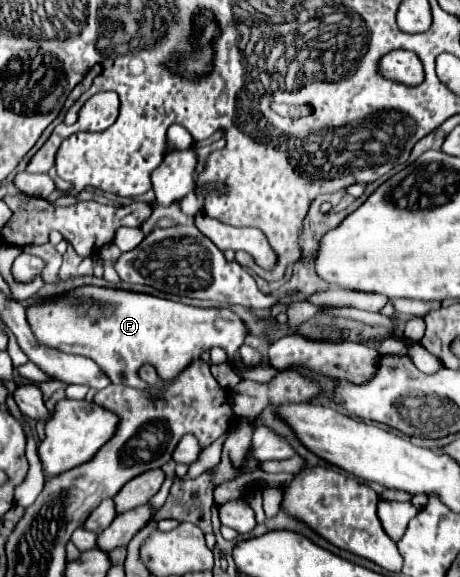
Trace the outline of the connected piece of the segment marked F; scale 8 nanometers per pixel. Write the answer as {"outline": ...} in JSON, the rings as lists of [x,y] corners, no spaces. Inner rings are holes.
{"outline":[[[83,286],[53,302],[41,302],[27,310],[27,320],[41,344],[87,356],[97,362],[113,384],[139,390],[147,388],[137,374],[143,364],[151,364],[163,380],[171,380],[207,348],[223,346],[231,358],[247,336],[245,324],[231,310],[195,308],[149,294],[97,286]]]}

